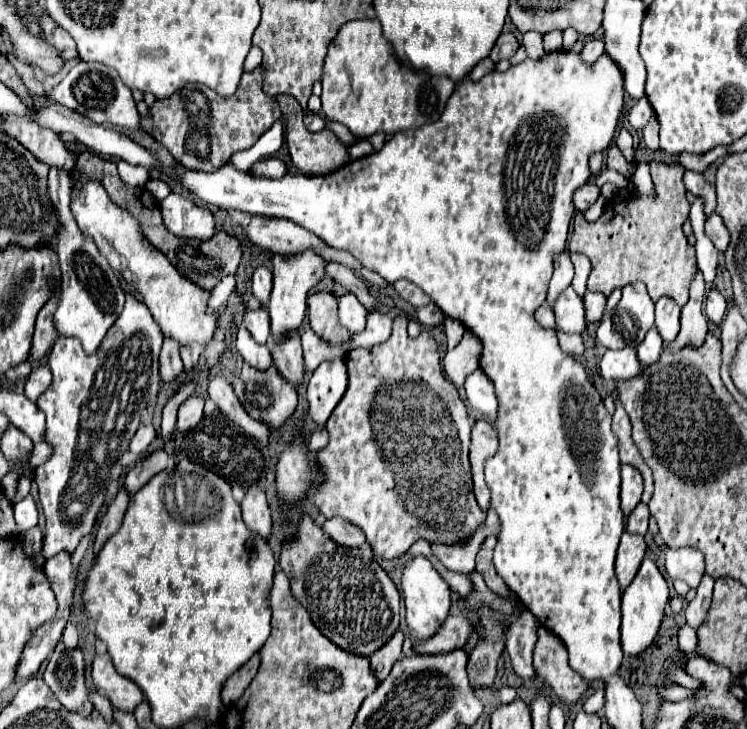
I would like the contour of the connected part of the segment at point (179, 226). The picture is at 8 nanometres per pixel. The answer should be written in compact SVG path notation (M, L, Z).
M170 194L160 202L160 212L164 226L176 236L196 238L202 242L214 236L214 216L208 206L198 206L188 198Z

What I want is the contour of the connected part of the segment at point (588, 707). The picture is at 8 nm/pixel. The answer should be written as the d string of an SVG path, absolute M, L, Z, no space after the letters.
M604 688L594 690L594 694L584 702L586 712L602 712L604 708Z

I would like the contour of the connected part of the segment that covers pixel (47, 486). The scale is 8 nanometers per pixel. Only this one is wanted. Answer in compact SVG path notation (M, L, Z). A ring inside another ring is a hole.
M126 294L126 304L114 326L108 330L96 354L86 354L80 346L80 340L60 336L50 350L48 366L52 368L54 382L38 398L38 408L46 414L46 442L54 446L52 458L38 466L34 480L40 492L40 504L46 516L46 532L42 540L42 554L46 558L54 556L60 550L74 552L78 542L92 530L96 522L98 508L104 502L104 494L110 482L118 480L122 474L120 458L128 450L130 440L134 438L140 418L148 408L150 396L156 396L160 390L160 366L158 356L162 350L164 336L154 322L148 306L136 300L132 294ZM118 370L128 370L126 380L118 380Z

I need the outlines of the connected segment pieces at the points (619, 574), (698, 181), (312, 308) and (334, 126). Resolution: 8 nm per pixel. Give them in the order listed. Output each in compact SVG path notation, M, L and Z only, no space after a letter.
M624 532L616 556L616 580L620 584L620 590L624 590L634 580L644 554L646 554L644 538L638 534Z
M690 170L685 171L683 181L686 189L694 196L702 196L707 220L716 208L715 186L709 183L702 174Z
M314 292L308 298L308 320L312 330L330 340L332 344L336 342L346 342L350 332L346 328L340 328L336 320L336 298L330 292Z
M326 122L326 128L330 128L346 146L356 142L356 138L354 138L354 136L348 132L348 128L346 128L344 124L340 124L340 122Z

